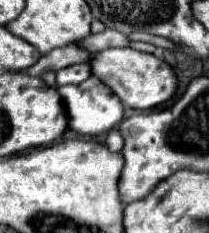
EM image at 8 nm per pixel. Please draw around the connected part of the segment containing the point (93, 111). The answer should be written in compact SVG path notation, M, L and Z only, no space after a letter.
M90 77L78 85L64 85L58 91L66 103L66 109L68 109L68 129L76 131L78 135L96 137L96 135L108 133L120 125L124 107L120 103L120 99L96 77Z

